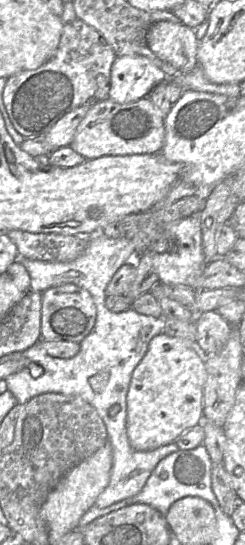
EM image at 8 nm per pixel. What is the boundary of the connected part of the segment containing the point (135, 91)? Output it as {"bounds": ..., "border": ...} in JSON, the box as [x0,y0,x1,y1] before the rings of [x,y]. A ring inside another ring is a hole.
{"bounds":[108,55,169,104],"border":[[[126,55],[116,57],[111,67],[111,80],[108,98],[124,104],[147,97],[154,87],[169,78],[160,68],[147,57],[141,55]]]}

